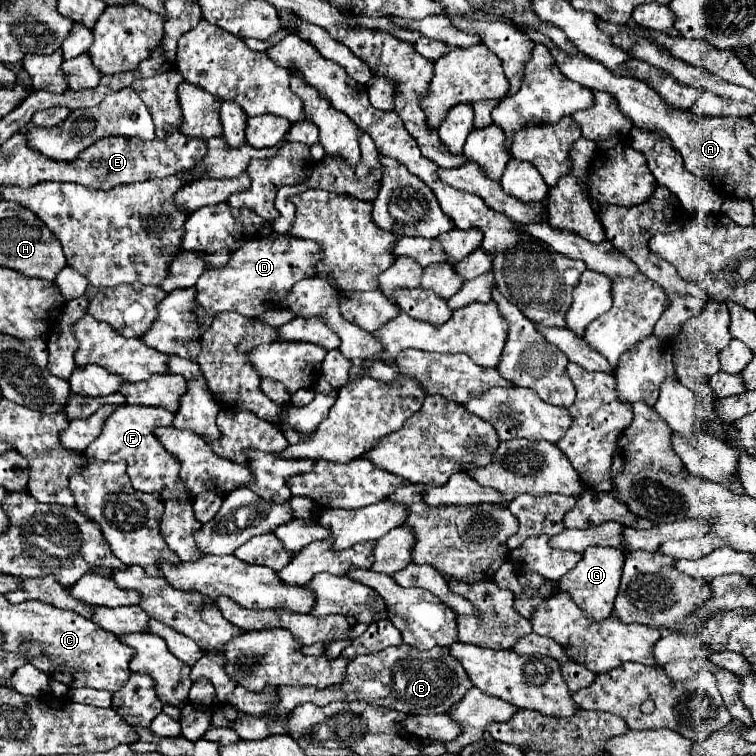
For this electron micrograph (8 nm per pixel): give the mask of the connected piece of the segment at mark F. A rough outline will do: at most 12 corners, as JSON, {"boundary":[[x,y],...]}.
{"boundary":[[118,406],[84,450],[90,460],[126,462],[138,492],[180,488],[180,464],[156,440],[174,414]]}

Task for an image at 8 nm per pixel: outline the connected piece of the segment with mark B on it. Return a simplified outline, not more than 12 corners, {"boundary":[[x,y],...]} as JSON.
{"boundary":[[450,648],[356,656],[344,684],[280,686],[280,714],[360,700],[440,714],[472,688]]}

